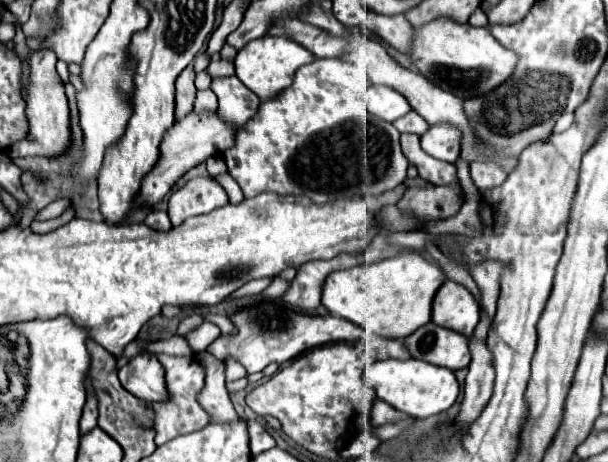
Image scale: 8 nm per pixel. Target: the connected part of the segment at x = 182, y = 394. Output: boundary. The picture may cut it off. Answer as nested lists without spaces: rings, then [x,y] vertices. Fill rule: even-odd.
[[[157,354],[157,360],[165,368],[167,388],[171,390],[171,396],[173,396],[173,400],[169,404],[153,404],[153,408],[157,412],[155,444],[163,446],[165,442],[169,442],[175,436],[183,436],[183,434],[191,434],[191,432],[203,430],[211,422],[211,416],[197,400],[199,392],[205,388],[205,370],[201,368],[201,364],[197,364],[197,360],[193,360],[193,356]]]

